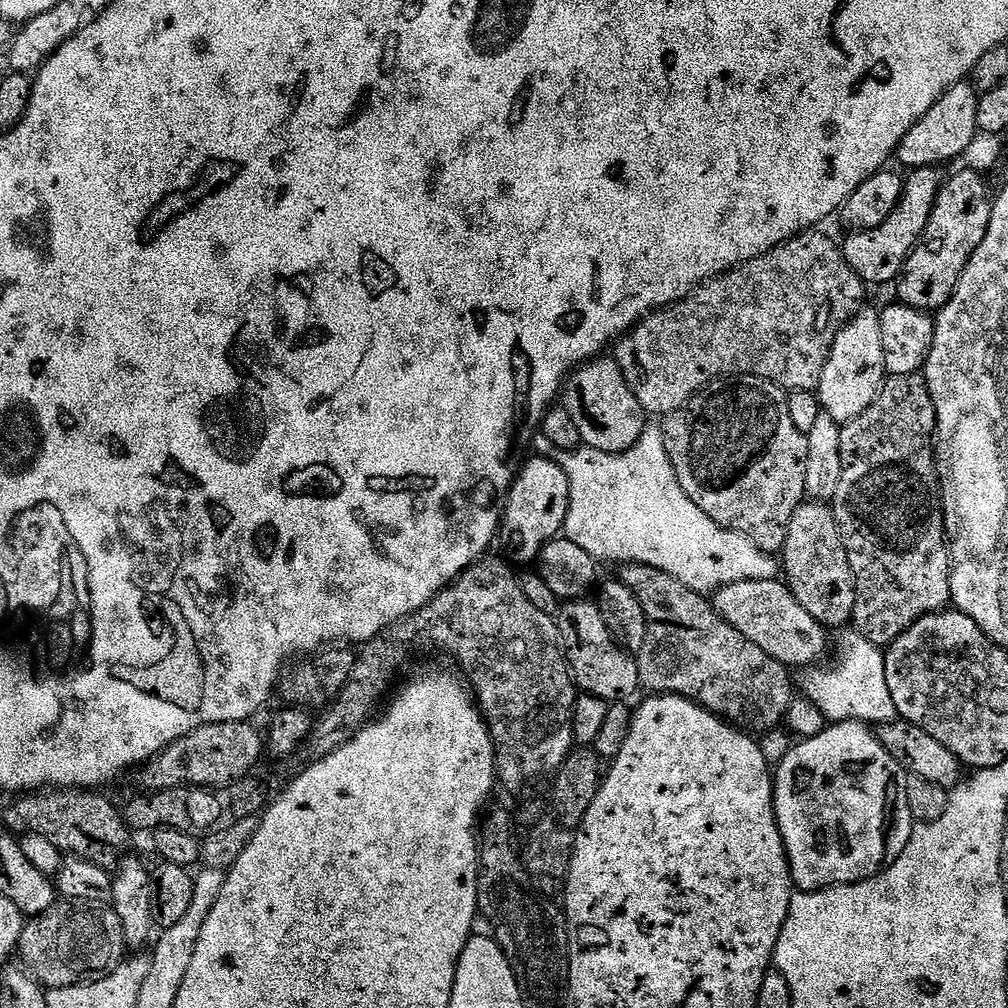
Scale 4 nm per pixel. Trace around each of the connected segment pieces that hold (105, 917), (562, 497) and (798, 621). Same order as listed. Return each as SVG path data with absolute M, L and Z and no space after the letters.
M61 899L50 910L31 917L25 923L20 935L18 956L21 956L23 967L40 981L45 989L69 988L75 984L87 984L109 976L116 971L126 959L126 947L123 936L122 919L112 906L84 904L81 900Z
M540 454L533 460L524 464L524 469L519 469L518 475L513 479L512 489L508 492L506 505L502 510L502 523L498 533L499 543L504 543L503 555L513 565L520 564L535 565L540 558L540 551L554 539L563 533L566 514L570 510L570 482L566 478L566 470L558 466L556 461L548 459L547 455Z
M779 579L747 580L726 586L715 593L714 607L723 620L734 626L734 630L750 638L758 650L766 650L770 658L789 670L815 665L823 659L821 657L827 648L829 651L830 634L827 628L803 609L802 602L794 598L787 583Z

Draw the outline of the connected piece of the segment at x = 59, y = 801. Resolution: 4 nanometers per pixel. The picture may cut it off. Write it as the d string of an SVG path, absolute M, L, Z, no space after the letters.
M37 790L31 794L20 794L15 797L16 800L12 804L12 824L10 823L10 828L13 833L23 834L29 832L30 834L39 834L40 837L48 839L50 842L54 842L54 846L58 846L58 850L67 854L68 856L77 856L80 860L85 860L90 862L94 866L102 866L109 870L115 869L118 864L120 864L122 859L122 852L120 848L124 848L128 844L128 835L130 835L130 829L122 815L121 809L119 807L115 808L106 797L100 796L99 791L96 790Z

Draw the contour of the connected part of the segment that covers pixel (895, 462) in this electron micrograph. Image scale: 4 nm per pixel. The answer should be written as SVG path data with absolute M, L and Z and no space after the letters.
M923 375L888 376L880 397L869 406L861 416L841 427L842 434L842 482L838 482L838 494L830 501L832 513L840 527L844 545L850 558L850 566L856 579L856 606L851 623L855 630L877 646L889 646L912 624L923 616L943 612L952 604L952 566L950 545L944 530L944 503L940 497L940 475L936 473L936 449L934 437L936 434L936 412L934 398L930 398L928 384Z

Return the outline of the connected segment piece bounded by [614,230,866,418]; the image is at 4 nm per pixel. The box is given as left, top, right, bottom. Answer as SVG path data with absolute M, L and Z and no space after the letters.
M820 230L801 232L766 254L700 285L686 299L641 320L615 345L614 359L645 413L653 412L659 418L685 408L693 396L721 378L757 376L792 394L811 388L813 391L820 387L837 334L861 311L864 291L864 280L854 274L839 243L823 236Z

